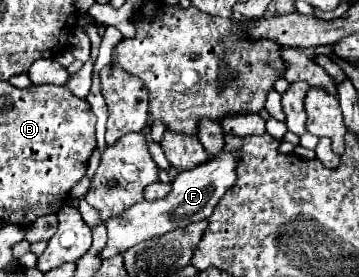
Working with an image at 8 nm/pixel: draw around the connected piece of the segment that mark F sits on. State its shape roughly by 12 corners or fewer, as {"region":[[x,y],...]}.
{"region":[[239,151],[181,171],[165,199],[107,221],[101,257],[207,219]]}

